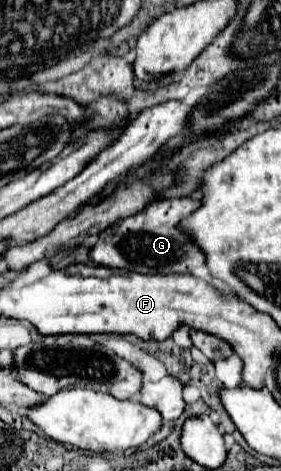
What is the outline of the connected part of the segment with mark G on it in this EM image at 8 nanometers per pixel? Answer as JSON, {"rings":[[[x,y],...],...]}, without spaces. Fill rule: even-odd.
{"rings":[[[159,199],[149,203],[139,213],[125,219],[125,237],[119,223],[99,233],[89,257],[95,265],[127,269],[135,273],[191,273],[205,263],[203,253],[191,243],[191,239],[177,229],[183,217],[189,217],[199,207],[199,201],[183,199]]]}

